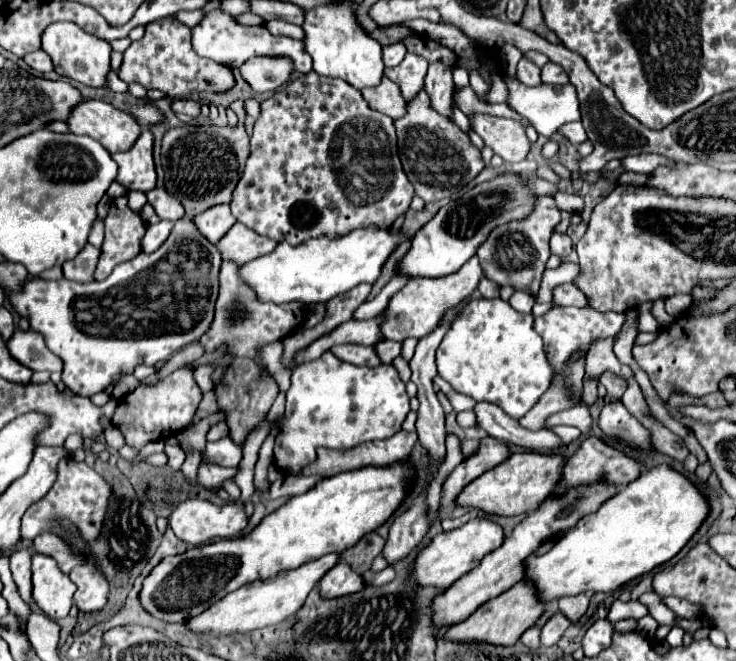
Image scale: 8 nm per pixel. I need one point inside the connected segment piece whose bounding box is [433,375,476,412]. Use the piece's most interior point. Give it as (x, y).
(460, 402)

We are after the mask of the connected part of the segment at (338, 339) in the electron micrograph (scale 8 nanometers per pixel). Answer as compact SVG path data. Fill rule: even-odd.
M378 316L372 320L348 320L346 324L340 324L336 328L336 332L330 332L326 336L322 336L318 342L310 344L310 348L306 348L306 352L302 352L302 356L296 356L294 364L302 362L302 360L314 360L318 358L322 352L330 350L334 344L366 344L366 346L374 346L378 340L382 340L382 336L378 336Z

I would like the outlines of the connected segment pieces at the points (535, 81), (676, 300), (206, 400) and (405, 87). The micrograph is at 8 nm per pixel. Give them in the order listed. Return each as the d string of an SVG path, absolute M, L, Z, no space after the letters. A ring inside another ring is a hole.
M522 58L520 62L518 62L518 80L522 82L522 84L526 84L526 86L538 86L538 84L542 84L542 80L540 80L540 68L538 66L534 66L530 60L526 60L526 58Z
M676 294L672 298L666 298L666 312L674 318L678 318L680 314L684 314L692 304L692 296L688 294Z
M210 390L210 392L206 392L206 394L204 394L204 398L202 398L202 404L200 404L198 412L196 412L196 418L204 418L204 416L208 416L208 414L216 412L216 410L218 410L216 396L214 396L214 392Z
M406 54L406 58L394 66L386 68L384 76L388 76L392 82L396 82L402 90L404 100L414 100L418 92L424 88L424 78L428 72L428 62L416 54Z

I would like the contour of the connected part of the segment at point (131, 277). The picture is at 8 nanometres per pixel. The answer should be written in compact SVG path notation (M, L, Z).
M184 218L184 220L178 220L172 234L168 236L168 240L152 254L144 254L140 252L138 256L134 256L132 260L128 262L122 262L114 268L114 272L102 280L102 282L88 282L88 284L78 284L78 282L70 282L66 278L62 280L40 280L40 278L32 278L32 280L26 280L22 292L10 292L10 300L12 300L12 306L18 310L20 316L28 316L30 318L30 328L42 332L42 336L46 338L46 346L62 358L64 362L64 370L62 370L62 382L74 392L74 394L96 394L96 392L102 392L108 384L112 384L118 376L122 374L132 374L132 370L138 366L138 364L146 364L146 366L154 366L156 362L166 362L166 358L170 358L176 350L184 348L186 344L190 342L196 342L200 340L200 336L210 328L212 320L214 320L214 304L216 304L216 298L218 298L218 272L220 272L220 262L222 258L218 256L218 250L214 244L210 244L202 234L196 232L194 224Z

